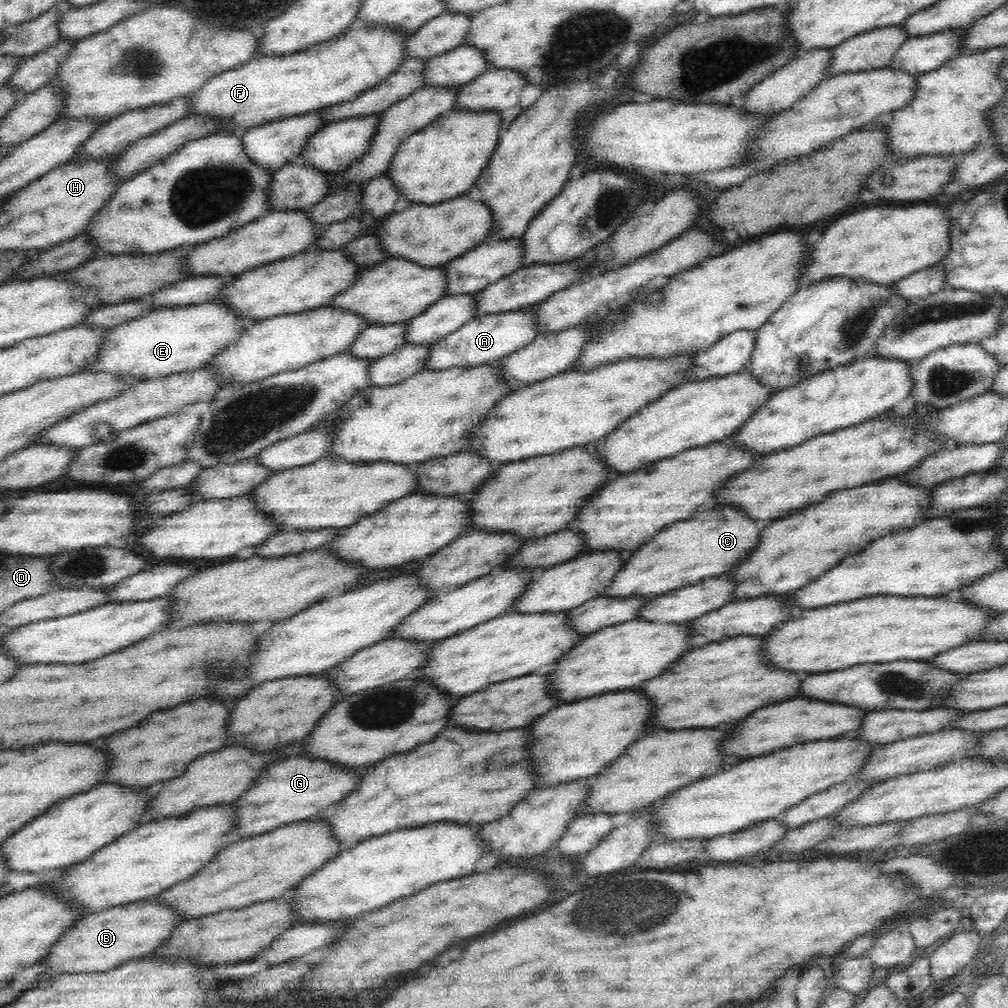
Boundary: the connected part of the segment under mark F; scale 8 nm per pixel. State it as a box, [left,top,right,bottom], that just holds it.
[186,22,410,134]

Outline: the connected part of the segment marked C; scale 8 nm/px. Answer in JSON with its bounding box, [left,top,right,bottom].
[600,506,762,597]

